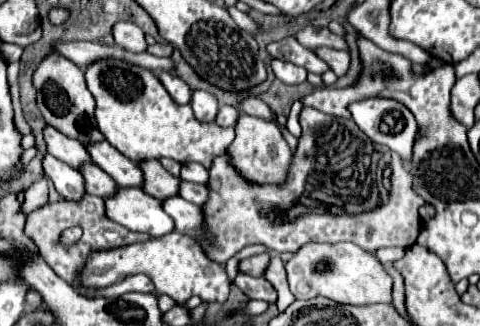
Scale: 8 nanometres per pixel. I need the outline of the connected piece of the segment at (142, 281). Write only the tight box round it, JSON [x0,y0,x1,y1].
[97,273,157,297]

